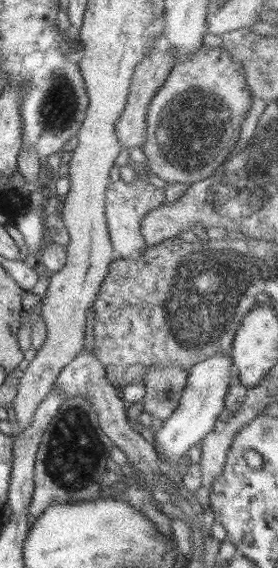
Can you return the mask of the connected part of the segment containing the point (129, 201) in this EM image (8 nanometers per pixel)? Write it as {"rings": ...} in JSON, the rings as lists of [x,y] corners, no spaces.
{"rings":[[[135,178],[131,183],[122,179],[110,182],[106,189],[106,221],[111,237],[111,244],[115,252],[115,259],[125,261],[140,261],[148,249],[143,235],[141,235],[141,221],[147,213],[165,203],[164,188],[158,188],[145,179]]]}

